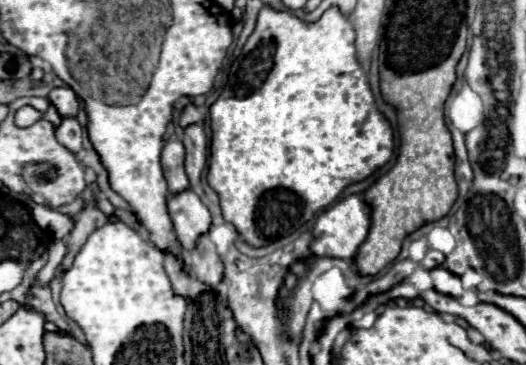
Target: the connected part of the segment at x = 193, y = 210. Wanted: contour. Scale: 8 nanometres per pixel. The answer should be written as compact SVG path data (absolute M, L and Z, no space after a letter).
M186 188L186 190L178 192L178 194L168 196L168 212L170 212L172 224L174 224L176 238L178 238L182 248L192 248L192 244L196 244L198 236L202 236L210 228L210 212L208 212L208 208L202 204L202 200L198 198L198 194L192 188Z

